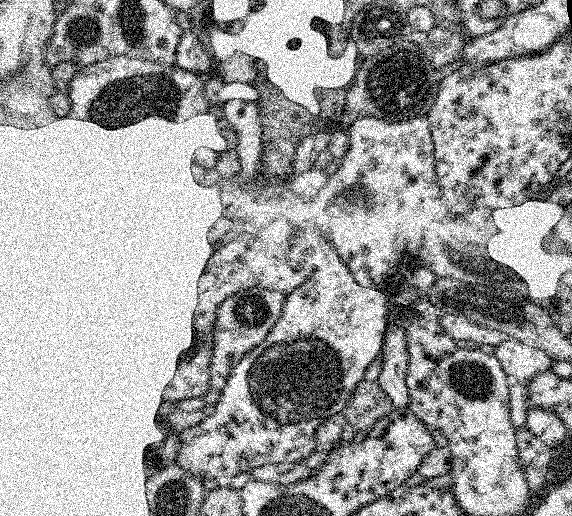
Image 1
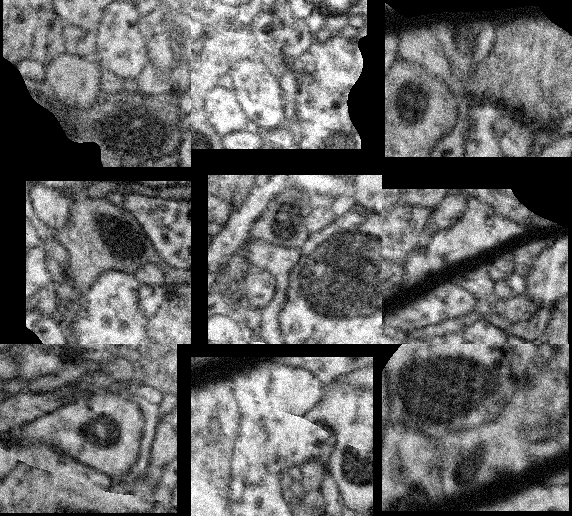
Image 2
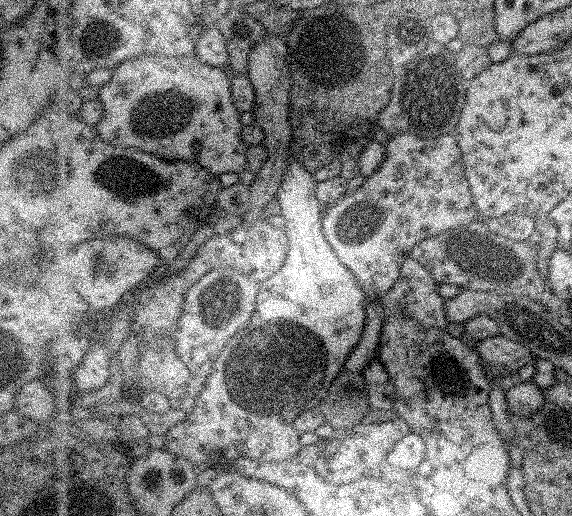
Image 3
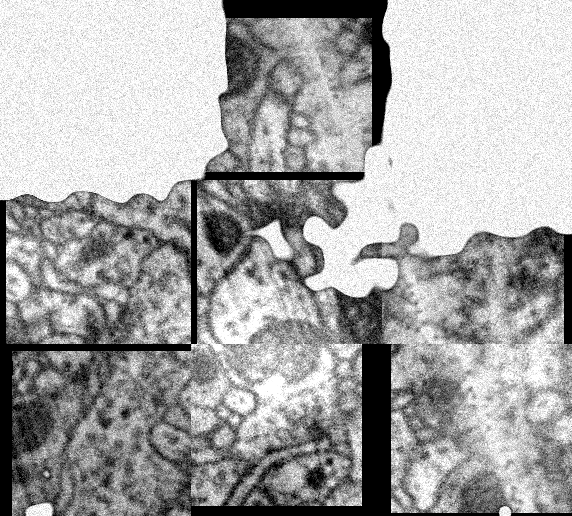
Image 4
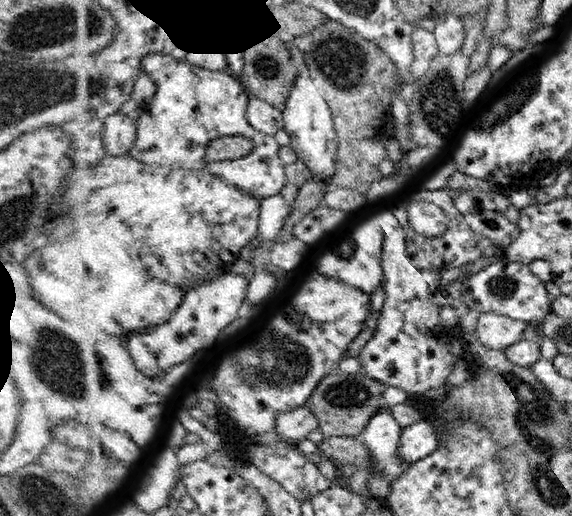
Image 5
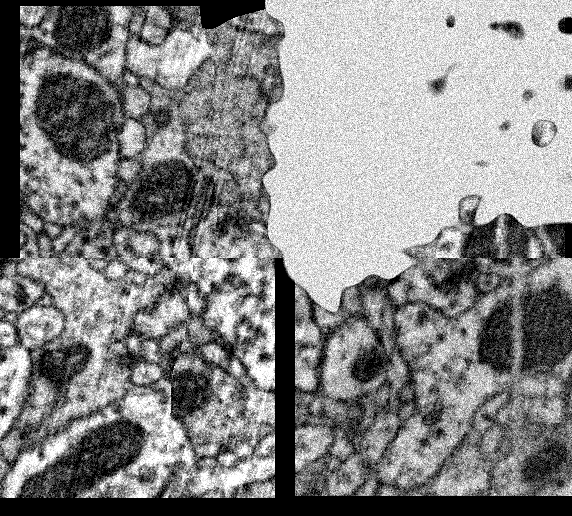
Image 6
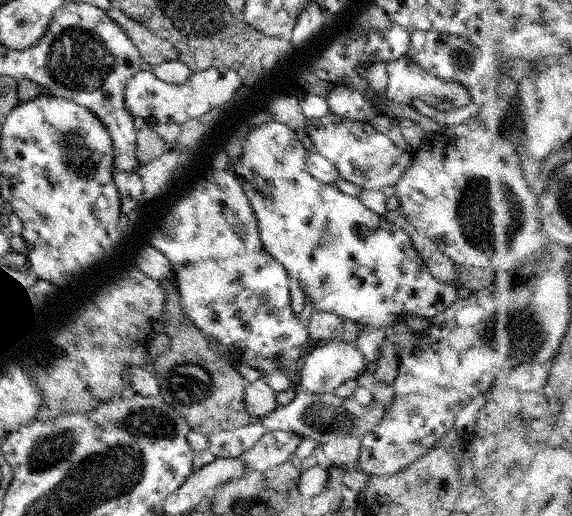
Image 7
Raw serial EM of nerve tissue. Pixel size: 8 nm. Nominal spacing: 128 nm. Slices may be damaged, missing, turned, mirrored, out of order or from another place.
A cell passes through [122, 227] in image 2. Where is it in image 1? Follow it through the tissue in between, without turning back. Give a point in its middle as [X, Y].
[378, 403]

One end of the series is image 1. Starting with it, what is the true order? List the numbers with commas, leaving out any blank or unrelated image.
1, 3, 4, 5, 2, 6, 7

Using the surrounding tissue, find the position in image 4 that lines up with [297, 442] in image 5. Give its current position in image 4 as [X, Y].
[245, 417]

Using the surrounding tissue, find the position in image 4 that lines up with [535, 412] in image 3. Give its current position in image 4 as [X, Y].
[43, 409]

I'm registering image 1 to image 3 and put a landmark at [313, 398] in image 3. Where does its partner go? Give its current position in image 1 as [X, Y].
[339, 405]

